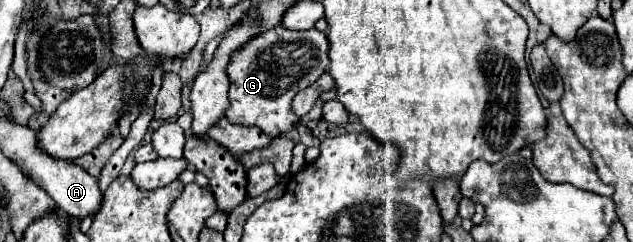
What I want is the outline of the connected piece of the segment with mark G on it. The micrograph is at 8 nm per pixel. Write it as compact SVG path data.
M278 26L276 30L256 36L244 46L244 50L234 54L228 66L232 84L228 92L230 106L226 110L226 118L234 124L258 126L270 136L294 130L300 118L290 110L292 98L316 82L328 70L328 62L328 38L316 28L292 32Z

